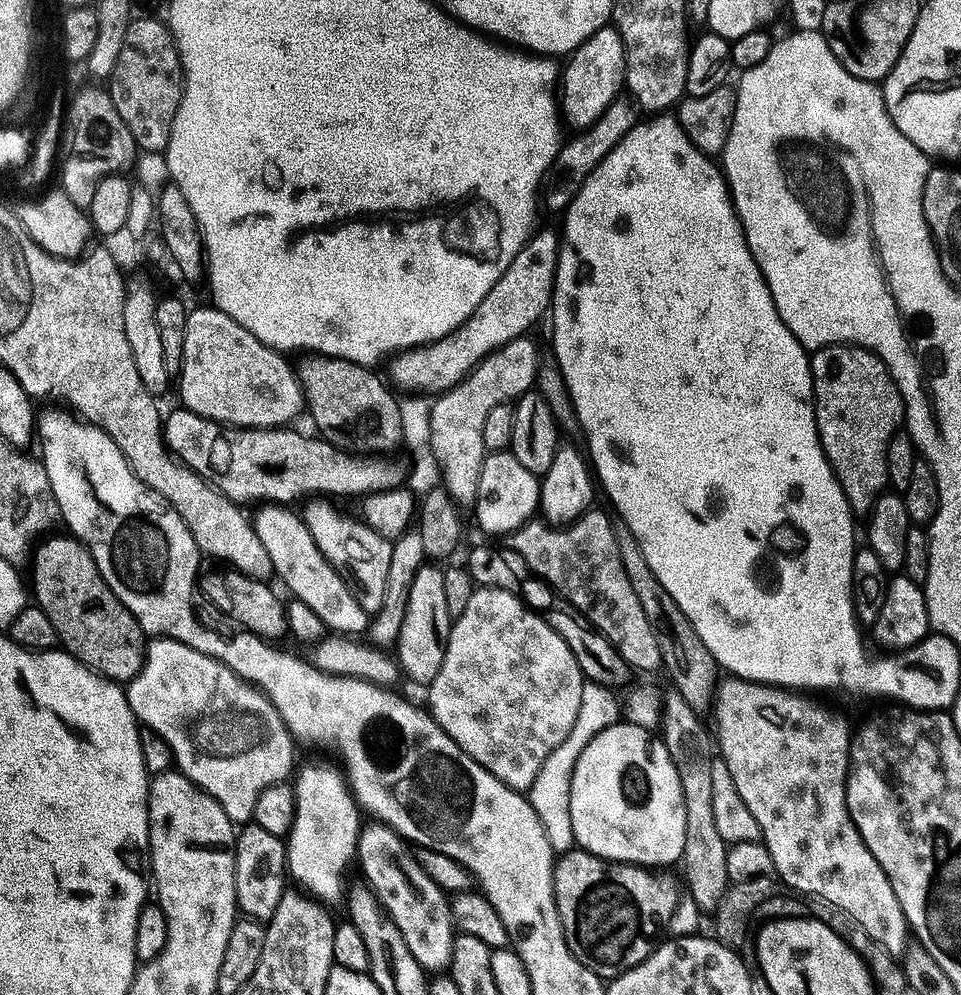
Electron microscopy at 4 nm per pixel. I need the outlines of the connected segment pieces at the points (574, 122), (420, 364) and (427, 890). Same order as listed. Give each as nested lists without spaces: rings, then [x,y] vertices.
[[[615,27],[598,30],[579,50],[567,57],[562,68],[562,120],[572,130],[593,128],[610,110],[616,100],[621,99],[626,88],[626,50]]]
[[[542,232],[539,233],[540,240],[539,236],[529,240],[528,246],[520,251],[508,273],[496,283],[482,305],[458,330],[423,348],[399,353],[389,363],[390,376],[395,382],[393,385],[399,391],[420,396],[441,396],[452,391],[489,354],[529,335],[542,316],[551,311],[560,257],[558,236],[557,233]]]
[[[368,822],[363,825],[360,833],[360,847],[358,849],[358,868],[364,871],[367,887],[380,900],[380,905],[387,912],[390,919],[402,930],[406,938],[406,946],[410,946],[410,952],[414,954],[425,972],[440,974],[447,971],[453,960],[453,942],[456,937],[455,917],[452,913],[452,905],[449,897],[444,897],[444,892],[428,877],[426,869],[420,865],[420,860],[415,856],[413,845],[403,836],[396,833],[387,824]]]

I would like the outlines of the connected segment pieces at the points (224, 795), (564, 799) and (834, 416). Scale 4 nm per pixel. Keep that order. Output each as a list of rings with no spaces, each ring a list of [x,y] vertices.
[[[153,639],[147,645],[142,670],[127,685],[126,691],[136,719],[147,731],[158,734],[167,742],[178,771],[206,795],[218,801],[222,810],[226,810],[228,817],[237,826],[253,823],[255,806],[262,792],[276,784],[285,783],[297,767],[297,745],[284,724],[284,719],[272,704],[272,699],[234,674],[234,670],[230,670],[222,662],[182,642]]]
[[[585,687],[582,694],[582,710],[580,711],[581,717],[584,718],[576,723],[570,738],[566,738],[566,742],[562,742],[560,751],[556,753],[555,757],[549,760],[546,766],[542,766],[538,778],[534,778],[534,786],[526,793],[528,800],[538,814],[538,818],[544,823],[544,829],[550,838],[550,846],[557,854],[573,851],[577,847],[574,822],[570,818],[570,790],[574,778],[573,765],[582,754],[582,750],[586,750],[589,740],[598,731],[598,725],[594,721],[588,720],[588,716],[596,716],[603,710],[604,704],[600,699],[604,695],[606,692],[603,687]]]
[[[833,344],[831,348],[821,348],[811,357],[811,362],[816,395],[816,425],[828,464],[846,498],[852,503],[853,513],[871,513],[876,499],[889,487],[888,451],[890,442],[906,424],[904,396],[898,390],[888,367],[868,348],[857,348],[854,344]]]

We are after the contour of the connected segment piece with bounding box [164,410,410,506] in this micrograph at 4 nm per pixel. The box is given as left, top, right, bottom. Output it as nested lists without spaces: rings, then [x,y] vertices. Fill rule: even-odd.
[[[179,411],[169,420],[167,417],[164,424],[164,443],[168,445],[169,452],[224,497],[241,506],[257,502],[292,506],[303,496],[320,498],[323,492],[328,498],[367,498],[403,489],[410,480],[409,465],[392,460],[396,458],[353,456],[323,438],[311,440],[288,428],[229,428],[193,412]]]

